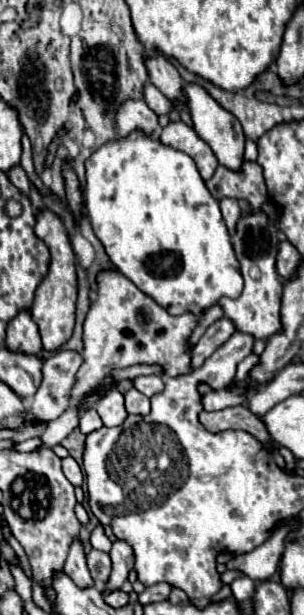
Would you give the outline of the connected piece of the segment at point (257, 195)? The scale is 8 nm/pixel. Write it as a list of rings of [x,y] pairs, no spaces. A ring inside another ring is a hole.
[[[243,161],[241,171],[229,171],[227,167],[219,165],[215,175],[207,181],[207,189],[215,199],[233,197],[253,209],[259,209],[261,203],[267,201],[265,177],[255,161]]]

